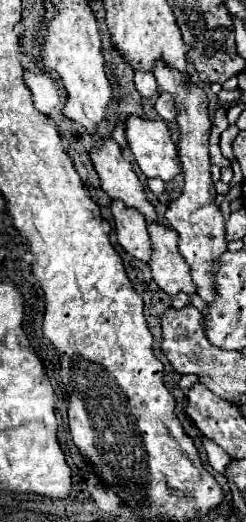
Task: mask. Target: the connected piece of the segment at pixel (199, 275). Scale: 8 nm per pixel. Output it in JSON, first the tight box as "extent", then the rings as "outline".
{"extent":[153,63,227,301],"outline":[[[163,63],[153,67],[153,75],[157,79],[157,87],[159,91],[167,91],[175,97],[175,107],[177,107],[177,125],[179,125],[179,143],[177,143],[177,151],[179,151],[179,161],[183,165],[183,175],[185,175],[185,187],[179,199],[175,199],[169,207],[167,207],[167,221],[169,225],[179,233],[179,253],[185,257],[189,269],[191,269],[191,277],[195,281],[197,287],[197,295],[205,301],[211,299],[211,259],[217,259],[219,255],[223,255],[223,251],[227,251],[227,241],[225,241],[225,221],[221,217],[219,205],[215,203],[215,187],[211,181],[211,173],[209,173],[209,131],[211,131],[211,119],[207,113],[207,95],[201,87],[197,87],[195,83],[187,81],[183,83],[185,75],[163,67]]]}

